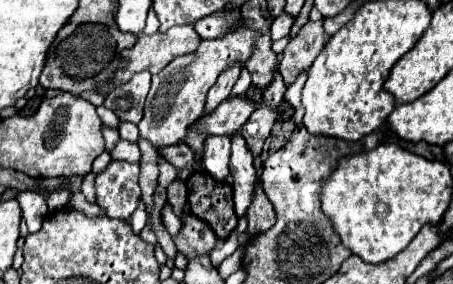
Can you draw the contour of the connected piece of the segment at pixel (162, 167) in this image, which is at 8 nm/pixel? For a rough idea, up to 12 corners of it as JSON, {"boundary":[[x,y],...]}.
{"boundary":[[157,158],[159,184],[167,188],[177,170],[165,160]]}

